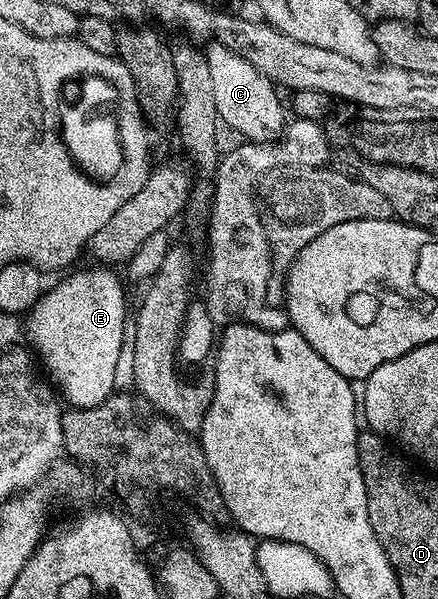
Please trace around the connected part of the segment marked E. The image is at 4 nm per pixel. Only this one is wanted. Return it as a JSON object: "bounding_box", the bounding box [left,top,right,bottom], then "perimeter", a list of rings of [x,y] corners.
{"bounding_box":[24,267,128,409],"perimeter":[[[94,267],[98,269],[78,269],[75,268],[73,271],[75,273],[67,272],[59,285],[54,285],[43,292],[42,298],[37,301],[33,309],[29,313],[25,314],[24,317],[24,337],[25,340],[30,340],[29,344],[32,346],[33,352],[37,354],[40,358],[42,356],[41,364],[44,366],[46,364],[45,372],[48,374],[49,380],[53,382],[56,386],[57,392],[60,394],[61,400],[65,402],[67,406],[76,408],[76,409],[87,409],[88,407],[96,407],[100,403],[104,403],[104,399],[108,399],[111,393],[115,392],[113,385],[113,375],[116,370],[116,363],[119,362],[119,356],[124,348],[124,342],[122,340],[127,340],[128,337],[128,321],[126,325],[126,293],[122,290],[122,281],[117,277],[115,270],[110,267]]]}

